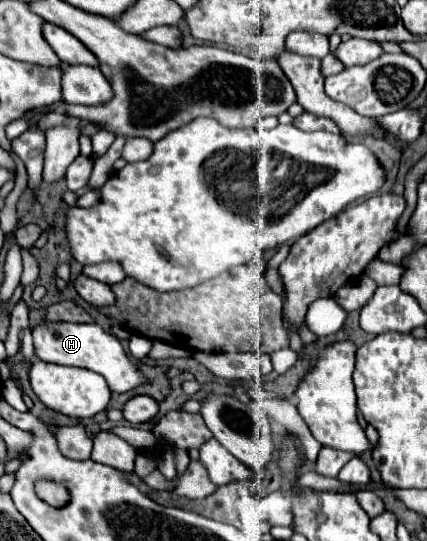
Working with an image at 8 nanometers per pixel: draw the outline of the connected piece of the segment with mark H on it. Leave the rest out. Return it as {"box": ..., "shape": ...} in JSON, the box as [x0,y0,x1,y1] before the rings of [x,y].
{"box":[33,321,147,393],"shape":[[[65,321],[39,323],[33,329],[33,345],[35,345],[35,355],[45,363],[83,367],[83,369],[103,375],[113,393],[127,393],[127,391],[147,383],[147,377],[127,357],[119,339],[111,333],[105,333],[95,323],[65,323]]]}

